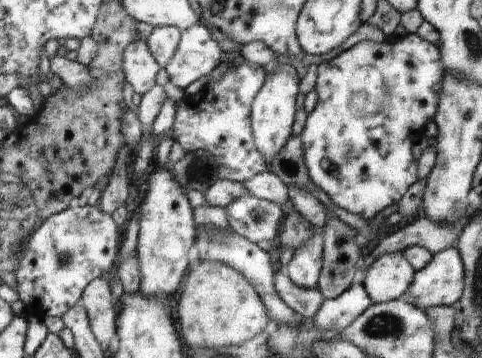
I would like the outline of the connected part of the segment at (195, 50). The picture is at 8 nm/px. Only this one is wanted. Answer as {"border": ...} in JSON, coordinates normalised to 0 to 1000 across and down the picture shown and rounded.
{"border":[[[405,70],[376,92],[371,131],[342,190],[353,229],[367,246],[386,251],[419,212],[446,196],[463,162],[463,140],[442,112],[438,78]]]}

